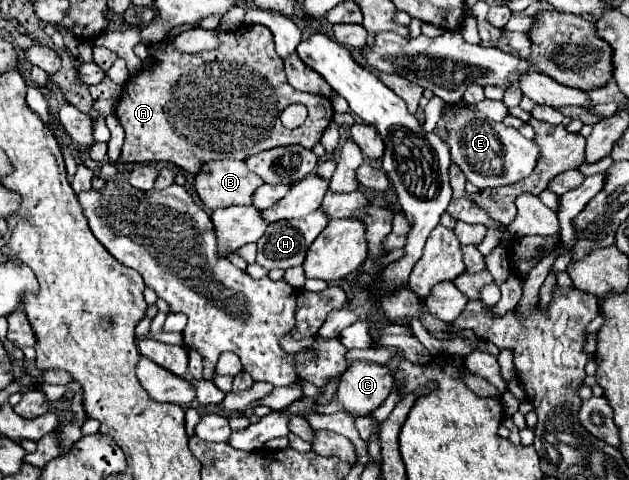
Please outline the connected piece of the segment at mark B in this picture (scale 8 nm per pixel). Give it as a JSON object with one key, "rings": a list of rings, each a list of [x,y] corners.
{"rings":[[[240,160],[206,162],[194,180],[196,192],[202,198],[206,210],[250,204],[254,190],[262,184],[264,180],[250,172],[246,162]]]}

